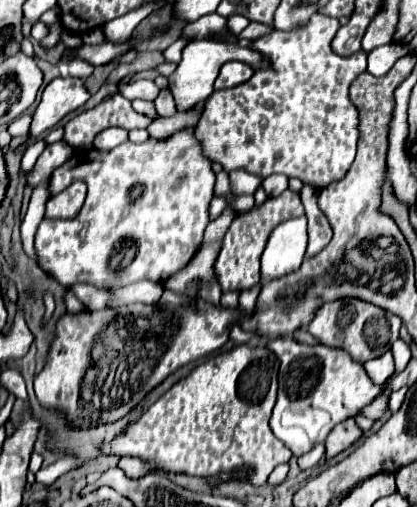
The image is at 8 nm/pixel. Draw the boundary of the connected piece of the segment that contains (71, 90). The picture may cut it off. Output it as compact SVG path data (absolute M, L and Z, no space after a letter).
M57 77L53 79L41 97L33 113L31 135L39 137L41 133L55 127L67 113L83 107L89 101L89 91L85 89L83 79L77 77Z

